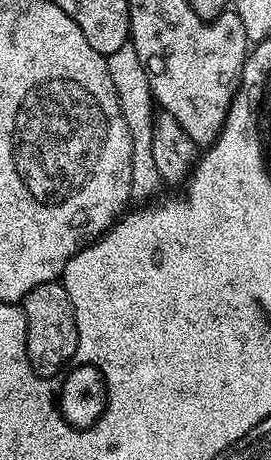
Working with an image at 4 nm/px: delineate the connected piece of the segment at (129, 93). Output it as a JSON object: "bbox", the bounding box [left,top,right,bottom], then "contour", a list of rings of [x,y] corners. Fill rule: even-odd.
{"bbox":[108,43,160,197],"contour":[[[128,43],[123,49],[116,51],[109,57],[108,64],[126,126],[130,128],[130,136],[134,138],[134,158],[132,159],[134,193],[137,196],[146,197],[157,185],[160,185],[160,178],[152,157],[152,131],[156,102],[150,91],[150,80],[140,63],[140,55],[136,55],[133,44]]]}

